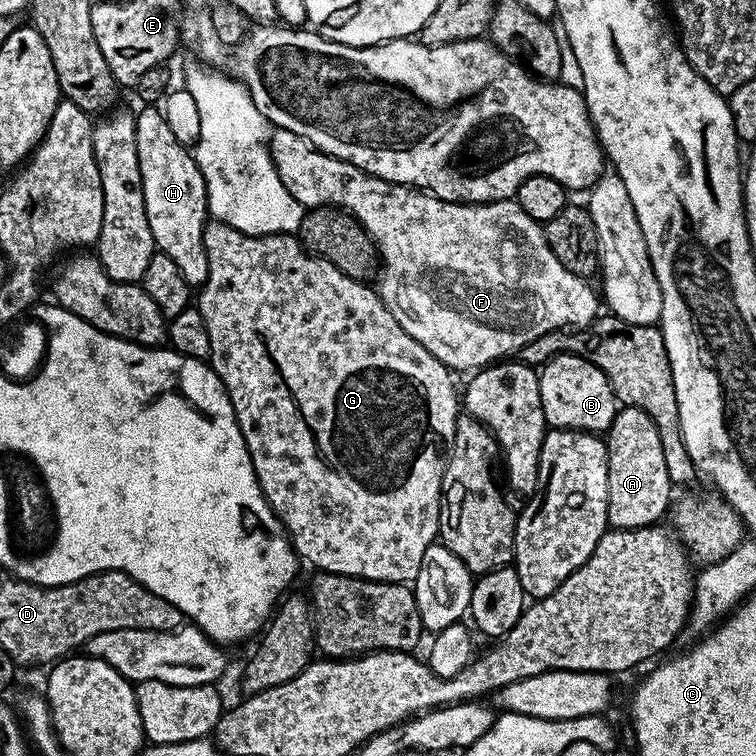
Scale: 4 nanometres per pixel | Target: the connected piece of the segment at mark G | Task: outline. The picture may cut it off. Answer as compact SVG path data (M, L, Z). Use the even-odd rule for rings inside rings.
M209 219L208 224L204 228L204 249L206 250L208 273L206 274L206 282L199 285L198 288L198 307L202 314L202 322L206 322L206 334L210 334L208 360L211 368L218 374L218 378L234 406L236 421L242 430L242 438L246 442L246 450L252 459L252 465L256 471L256 480L260 483L262 494L268 499L268 505L272 507L274 514L280 519L280 523L283 524L284 531L288 534L288 539L292 541L292 547L296 549L297 557L303 563L305 560L306 563L313 564L313 569L321 572L357 576L363 580L385 580L387 584L403 584L415 581L418 570L422 566L422 554L426 554L426 550L432 544L437 543L440 531L440 487L444 477L446 453L449 451L452 439L456 433L456 417L458 415L458 388L456 392L455 386L452 385L453 373L442 361L429 354L417 340L410 338L410 334L406 334L402 330L402 326L398 326L394 314L390 314L390 310L386 310L386 306L380 301L375 287L367 288L369 286L367 283L342 274L342 270L338 270L330 261L324 260L320 256L313 256L295 235L251 236L250 234L242 234L242 230L234 230L234 226L226 226L220 220Z

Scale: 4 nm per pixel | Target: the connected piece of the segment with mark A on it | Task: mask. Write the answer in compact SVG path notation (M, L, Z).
M621 407L607 430L606 443L608 446L608 528L651 528L659 525L663 521L660 519L663 516L665 519L673 503L674 485L666 470L666 458L662 455L662 438L658 438L658 426L654 426L650 414L637 408Z

